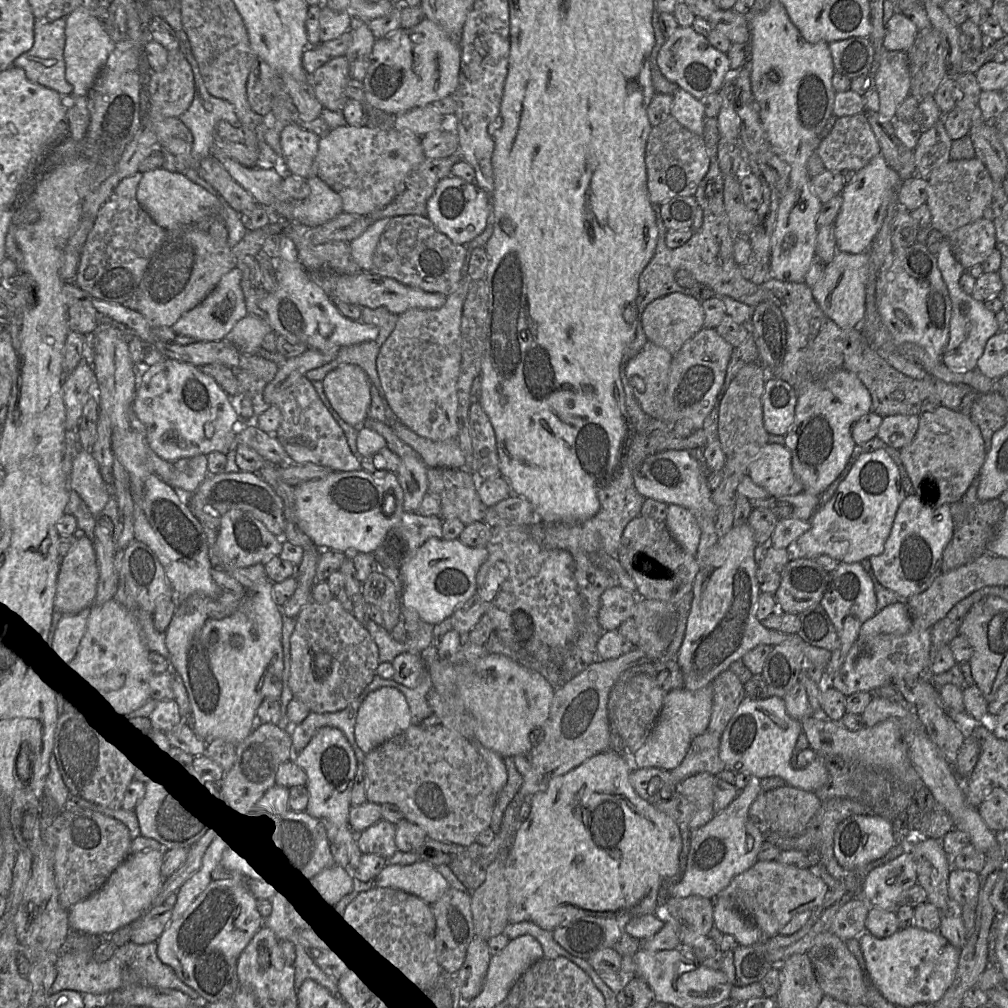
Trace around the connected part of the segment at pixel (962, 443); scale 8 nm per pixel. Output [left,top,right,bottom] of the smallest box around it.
[900,407,986,506]

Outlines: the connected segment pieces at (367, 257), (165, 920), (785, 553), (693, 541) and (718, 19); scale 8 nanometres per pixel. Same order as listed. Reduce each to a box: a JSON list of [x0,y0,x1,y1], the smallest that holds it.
[[350,217,390,272],[129,905,172,944],[756,545,792,595],[666,504,701,556],[707,10,749,43]]

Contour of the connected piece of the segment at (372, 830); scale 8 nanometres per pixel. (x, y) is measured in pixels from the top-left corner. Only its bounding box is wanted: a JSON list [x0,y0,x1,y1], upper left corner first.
[357,819,398,858]

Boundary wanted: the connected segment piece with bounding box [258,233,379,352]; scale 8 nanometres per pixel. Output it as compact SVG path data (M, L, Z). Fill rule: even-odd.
M282 233L280 242L280 255L274 261L277 287L273 292L267 293L258 300L259 308L267 314L267 323L271 331L284 336L291 344L304 343L309 349L321 352L339 350L343 346L376 339L379 334L378 326L345 317L327 293L312 279L310 272L298 258L295 242L284 233Z

